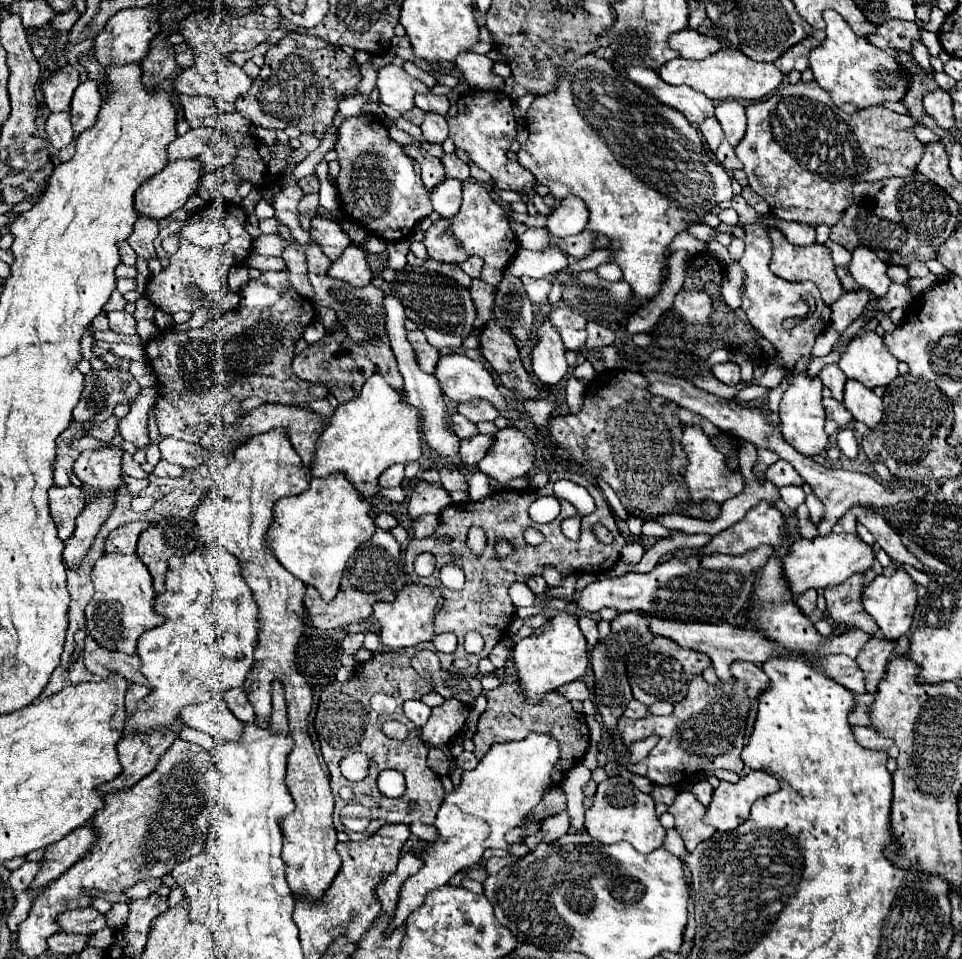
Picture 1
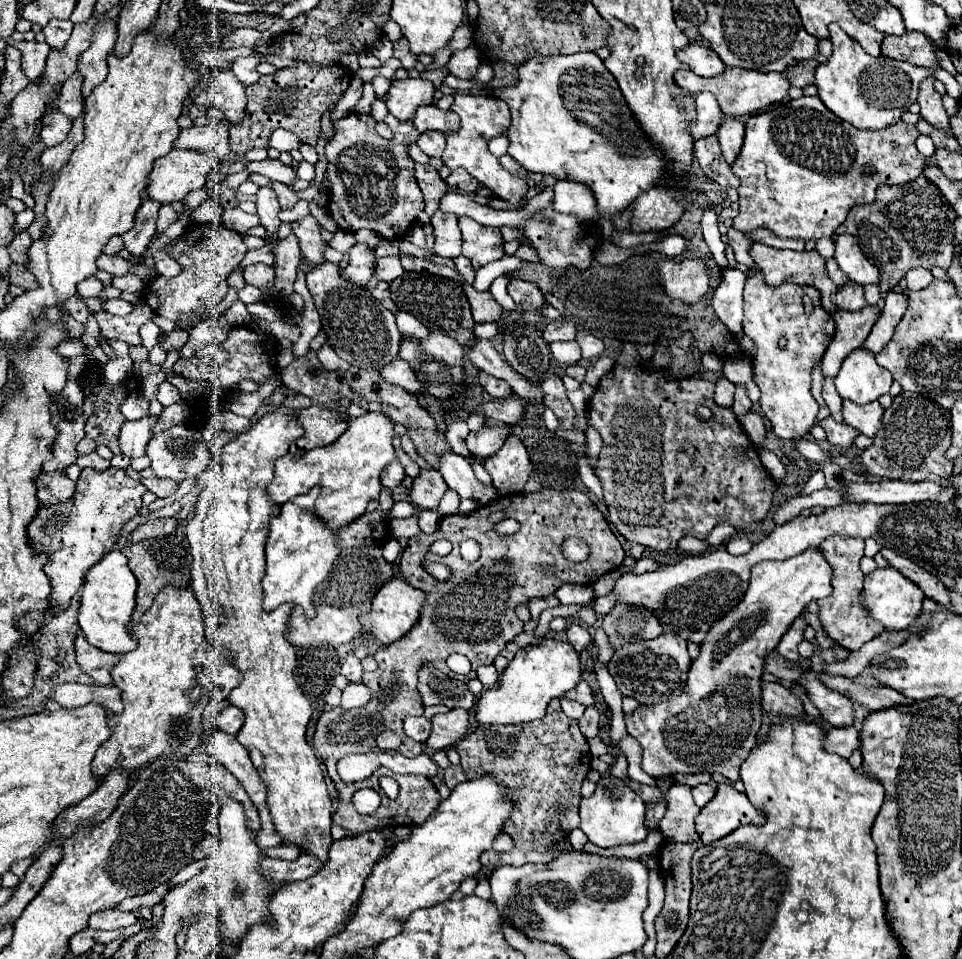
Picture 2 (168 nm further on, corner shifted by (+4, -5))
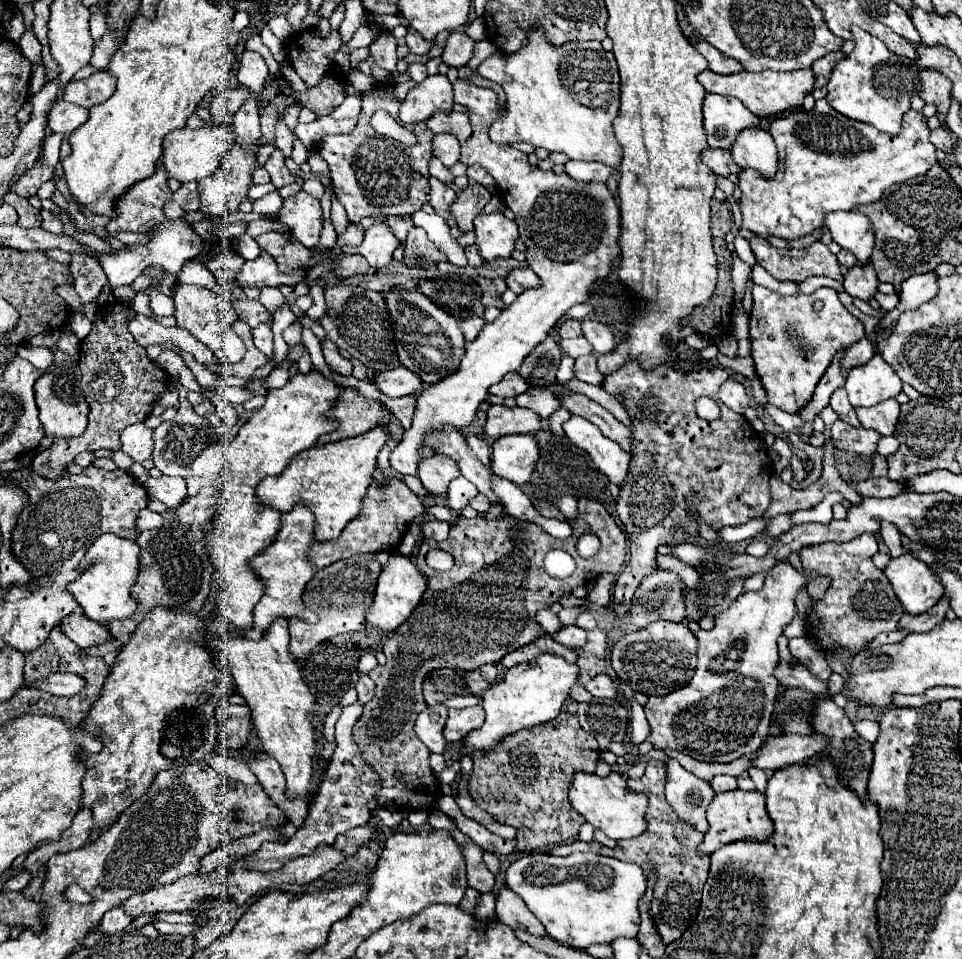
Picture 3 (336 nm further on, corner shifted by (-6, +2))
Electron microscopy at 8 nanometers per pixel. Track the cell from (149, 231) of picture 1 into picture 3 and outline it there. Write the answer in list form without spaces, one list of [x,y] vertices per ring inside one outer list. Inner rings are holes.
[[[162,159],[156,163],[156,173],[152,177],[146,177],[144,181],[138,181],[116,201],[116,217],[110,219],[106,225],[108,233],[118,231],[138,231],[138,233],[150,233],[152,227],[160,225],[164,217],[164,203],[172,199],[172,191],[166,183],[164,163]]]

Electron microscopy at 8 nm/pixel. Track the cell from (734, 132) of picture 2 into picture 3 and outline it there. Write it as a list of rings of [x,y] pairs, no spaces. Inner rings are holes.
[[[746,129],[738,135],[732,157],[738,167],[754,169],[762,177],[774,177],[778,169],[778,155],[772,135],[764,129]]]

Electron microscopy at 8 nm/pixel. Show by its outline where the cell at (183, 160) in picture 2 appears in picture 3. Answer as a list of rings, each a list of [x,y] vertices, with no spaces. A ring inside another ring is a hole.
[[[204,125],[200,129],[190,127],[176,129],[164,137],[164,167],[168,175],[178,179],[180,183],[198,181],[202,177],[208,177],[218,167],[218,163],[234,143],[236,131],[232,129],[232,125]]]

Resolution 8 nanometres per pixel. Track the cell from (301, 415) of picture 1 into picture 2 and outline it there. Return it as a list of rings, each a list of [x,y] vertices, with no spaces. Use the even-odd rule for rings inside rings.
[[[304,408],[296,412],[296,420],[304,426],[304,436],[296,440],[296,446],[302,452],[328,446],[346,430],[346,422],[340,418],[340,412],[328,408]]]

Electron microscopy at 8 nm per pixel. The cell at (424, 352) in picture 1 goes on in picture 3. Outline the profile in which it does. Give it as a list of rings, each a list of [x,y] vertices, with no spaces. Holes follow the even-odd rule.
[[[396,367],[384,373],[378,373],[374,377],[374,385],[380,389],[380,393],[388,395],[388,397],[404,397],[416,391],[424,389],[424,383],[406,367]]]

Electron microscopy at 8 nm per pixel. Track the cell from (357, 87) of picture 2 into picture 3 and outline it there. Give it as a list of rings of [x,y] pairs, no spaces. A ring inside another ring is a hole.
[[[388,29],[378,33],[378,37],[370,45],[370,53],[382,69],[390,73],[396,71],[396,39]]]

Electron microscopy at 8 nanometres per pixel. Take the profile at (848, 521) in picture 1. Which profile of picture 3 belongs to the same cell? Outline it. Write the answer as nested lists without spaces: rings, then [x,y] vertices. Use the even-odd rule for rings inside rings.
[[[862,533],[846,543],[832,541],[824,545],[808,545],[808,549],[800,551],[802,567],[808,569],[808,573],[828,575],[832,579],[822,599],[812,599],[812,611],[806,617],[806,637],[818,639],[822,651],[846,649],[856,653],[874,641],[878,633],[898,629],[904,609],[900,609],[900,599],[884,573],[872,563],[876,553],[878,543],[872,533]]]

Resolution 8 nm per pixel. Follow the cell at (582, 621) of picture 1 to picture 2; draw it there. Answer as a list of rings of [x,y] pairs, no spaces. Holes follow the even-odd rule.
[[[572,622],[572,624],[568,626],[568,630],[566,630],[566,638],[568,638],[568,642],[576,648],[576,652],[582,652],[582,650],[592,642],[588,630],[586,630],[584,626],[576,624],[576,622]]]

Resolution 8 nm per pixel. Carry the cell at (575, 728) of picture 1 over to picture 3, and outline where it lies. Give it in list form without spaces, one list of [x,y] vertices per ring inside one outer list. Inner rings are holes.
[[[568,697],[554,721],[510,735],[488,753],[482,751],[472,755],[474,769],[468,793],[478,807],[488,811],[498,823],[510,825],[518,831],[514,847],[520,853],[572,843],[586,821],[572,809],[568,789],[576,771],[594,773],[600,759],[600,747],[596,745],[596,739],[580,727],[576,709],[578,703]]]

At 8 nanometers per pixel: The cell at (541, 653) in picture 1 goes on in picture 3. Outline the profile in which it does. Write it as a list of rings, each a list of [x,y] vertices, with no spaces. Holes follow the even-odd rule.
[[[542,653],[532,663],[522,663],[522,665],[508,669],[502,681],[494,683],[490,689],[484,691],[482,707],[486,711],[486,721],[480,729],[464,737],[462,755],[472,757],[472,751],[476,749],[480,751],[494,749],[508,735],[514,735],[522,729],[530,729],[534,725],[552,721],[560,713],[560,707],[566,701],[568,691],[576,681],[578,681],[576,663],[566,663],[564,659],[552,653]]]

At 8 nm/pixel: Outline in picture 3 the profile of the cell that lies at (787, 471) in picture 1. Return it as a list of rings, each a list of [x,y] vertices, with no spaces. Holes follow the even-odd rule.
[[[636,361],[626,363],[616,373],[604,379],[604,389],[610,395],[626,393],[626,411],[632,419],[632,461],[626,483],[620,489],[620,499],[616,503],[618,517],[628,533],[628,553],[630,559],[622,573],[614,583],[612,609],[616,615],[626,615],[632,607],[632,597],[640,579],[656,571],[656,549],[660,545],[678,545],[692,541],[698,537],[698,521],[688,511],[688,503],[696,505],[698,515],[716,531],[726,525],[742,525],[752,517],[760,517],[766,513],[770,505],[770,475],[772,475],[772,459],[768,455],[768,447],[760,439],[760,435],[750,427],[750,423],[724,407],[718,399],[720,385],[728,379],[728,373],[722,367],[706,367],[692,373],[678,373],[666,365],[656,367],[654,371],[644,371]],[[698,397],[710,397],[720,407],[718,421],[704,421],[696,415],[694,401]]]

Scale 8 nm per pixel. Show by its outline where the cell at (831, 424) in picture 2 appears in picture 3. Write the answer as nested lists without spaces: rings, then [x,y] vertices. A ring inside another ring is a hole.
[[[838,419],[832,425],[832,441],[834,441],[836,449],[870,457],[876,453],[880,433],[864,429],[864,427],[852,427],[852,425]]]

